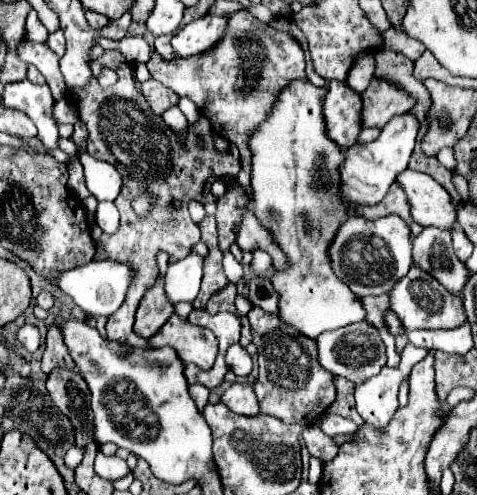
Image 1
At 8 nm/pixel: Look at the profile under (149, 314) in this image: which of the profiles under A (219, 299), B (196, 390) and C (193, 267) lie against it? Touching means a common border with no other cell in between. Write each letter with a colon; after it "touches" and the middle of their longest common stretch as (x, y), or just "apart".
A: apart
B: apart
C: touches (166, 292)

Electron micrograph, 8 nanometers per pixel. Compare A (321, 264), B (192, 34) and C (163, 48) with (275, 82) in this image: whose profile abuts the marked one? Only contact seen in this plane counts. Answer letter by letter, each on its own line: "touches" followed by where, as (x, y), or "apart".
A: touches (251, 154)
B: touches (211, 49)
C: touches (161, 58)

